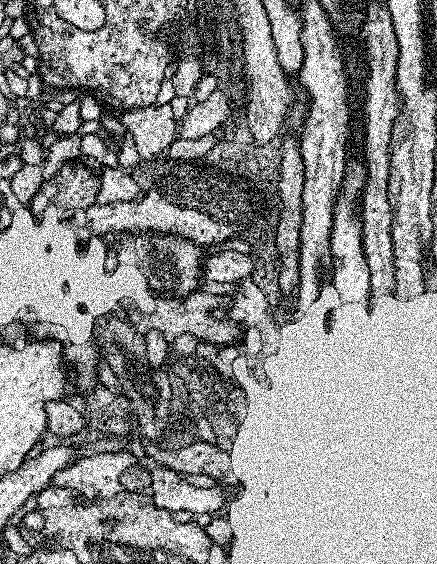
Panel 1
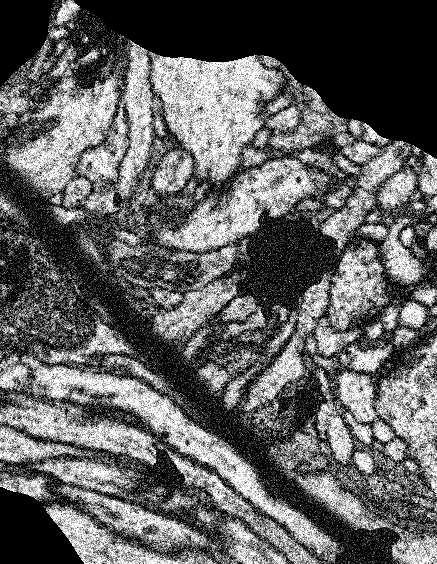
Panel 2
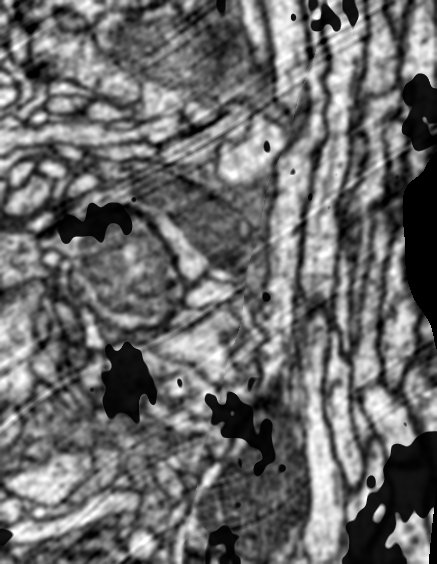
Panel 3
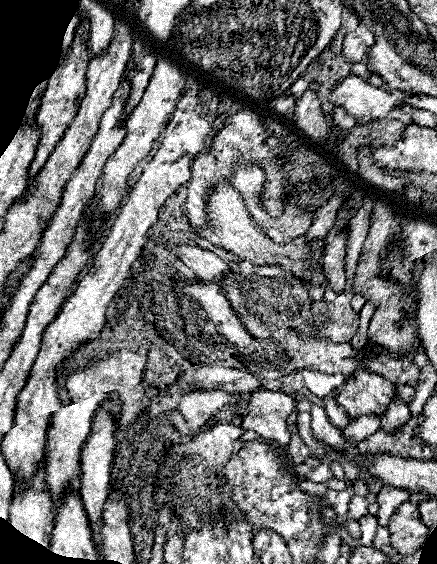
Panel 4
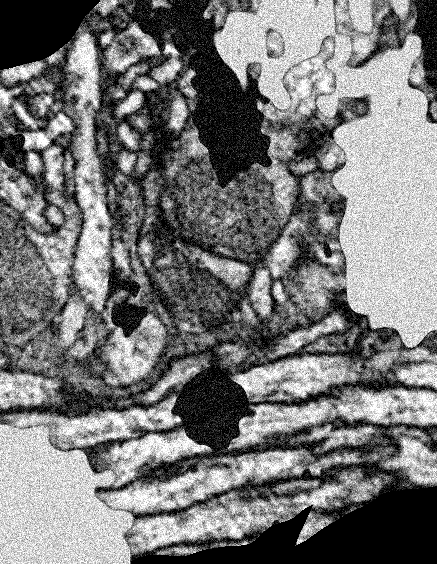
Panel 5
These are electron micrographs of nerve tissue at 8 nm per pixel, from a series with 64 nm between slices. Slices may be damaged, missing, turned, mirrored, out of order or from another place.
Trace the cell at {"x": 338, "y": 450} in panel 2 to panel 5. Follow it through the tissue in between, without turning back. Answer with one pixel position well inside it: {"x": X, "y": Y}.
{"x": 73, "y": 316}

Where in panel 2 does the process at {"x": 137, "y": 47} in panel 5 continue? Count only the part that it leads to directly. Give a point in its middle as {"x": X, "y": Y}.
{"x": 395, "y": 193}

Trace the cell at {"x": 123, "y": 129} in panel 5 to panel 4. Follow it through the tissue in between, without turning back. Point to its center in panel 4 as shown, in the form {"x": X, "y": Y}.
{"x": 334, "y": 411}

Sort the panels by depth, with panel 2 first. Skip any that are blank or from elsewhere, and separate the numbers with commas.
2, 1, 4, 3, 5

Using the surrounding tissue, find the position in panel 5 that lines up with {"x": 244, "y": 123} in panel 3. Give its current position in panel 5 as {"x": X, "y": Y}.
{"x": 94, "y": 341}

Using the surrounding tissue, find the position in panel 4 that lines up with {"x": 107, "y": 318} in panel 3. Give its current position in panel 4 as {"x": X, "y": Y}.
{"x": 295, "y": 268}

